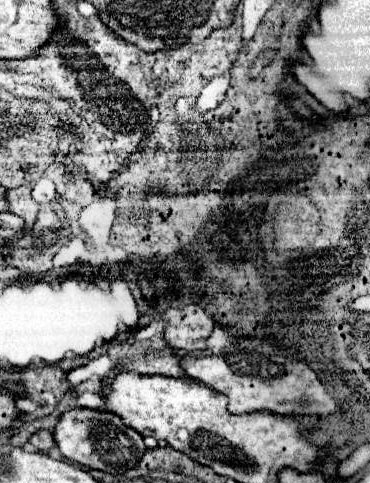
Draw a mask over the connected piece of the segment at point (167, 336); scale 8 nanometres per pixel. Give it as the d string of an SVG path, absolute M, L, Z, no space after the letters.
M198 304L170 308L164 312L164 320L164 340L168 342L168 346L184 350L206 348L206 338L212 334L214 328L210 314Z

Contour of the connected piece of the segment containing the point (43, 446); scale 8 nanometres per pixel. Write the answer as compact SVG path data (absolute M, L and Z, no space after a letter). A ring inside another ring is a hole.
M38 430L32 438L30 438L30 444L40 450L40 452L48 452L52 446L54 446L54 438L48 430Z

